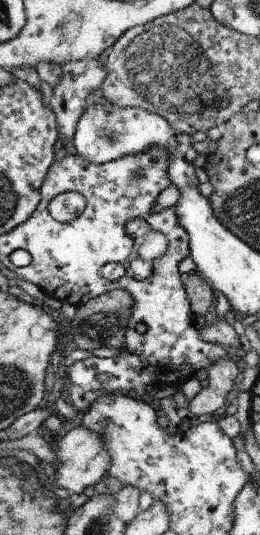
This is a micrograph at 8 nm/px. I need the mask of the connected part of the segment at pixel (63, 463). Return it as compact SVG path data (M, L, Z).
M81 423L57 441L57 448L55 452L59 468L54 471L55 479L59 488L66 489L73 499L81 498L85 487L99 482L111 465L110 455L104 446L104 439L99 433L91 431Z

